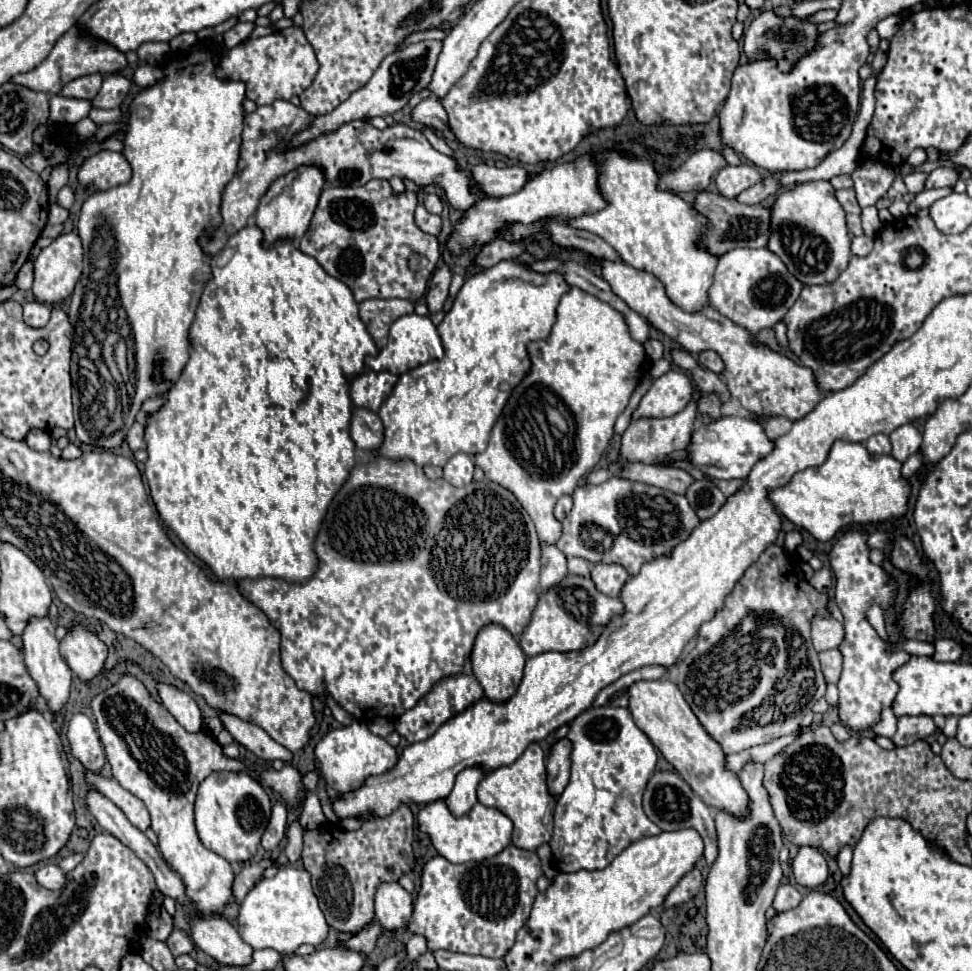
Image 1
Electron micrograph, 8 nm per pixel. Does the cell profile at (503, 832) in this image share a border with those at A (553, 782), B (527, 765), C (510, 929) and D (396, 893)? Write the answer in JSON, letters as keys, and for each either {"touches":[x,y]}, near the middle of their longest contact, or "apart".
{"A":"apart","B":{"touches":[503,814]},"C":{"touches":[472,860]},"D":"apart"}

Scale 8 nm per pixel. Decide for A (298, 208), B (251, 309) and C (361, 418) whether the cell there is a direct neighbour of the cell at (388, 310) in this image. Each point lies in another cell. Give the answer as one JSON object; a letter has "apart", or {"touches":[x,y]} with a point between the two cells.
{"A":"apart","B":{"touches":[367,328]},"C":"apart"}

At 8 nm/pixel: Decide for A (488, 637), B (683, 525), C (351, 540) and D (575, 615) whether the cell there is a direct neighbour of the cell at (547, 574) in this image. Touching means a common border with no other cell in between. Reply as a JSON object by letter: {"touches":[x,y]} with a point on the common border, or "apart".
{"A":"apart","B":{"touches":[560,551]},"C":{"touches":[539,560]},"D":{"touches":[555,584]}}

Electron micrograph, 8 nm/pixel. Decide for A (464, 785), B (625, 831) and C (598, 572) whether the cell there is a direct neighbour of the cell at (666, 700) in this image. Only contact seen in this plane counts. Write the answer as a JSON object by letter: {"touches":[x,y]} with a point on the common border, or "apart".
{"A":"apart","B":{"touches":[641,730]},"C":"apart"}

